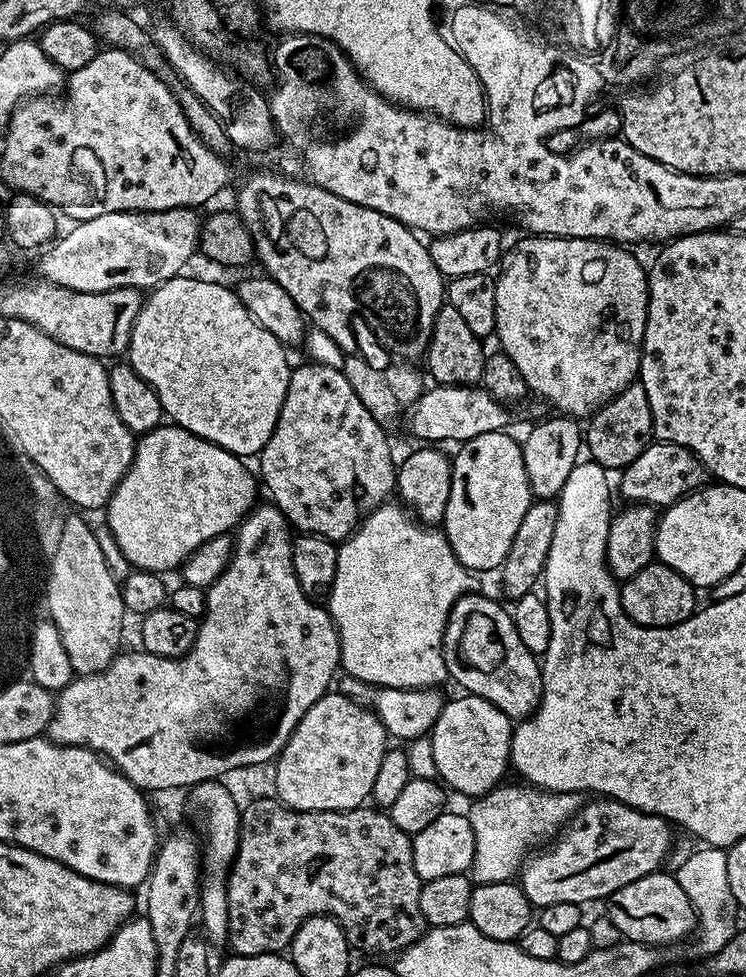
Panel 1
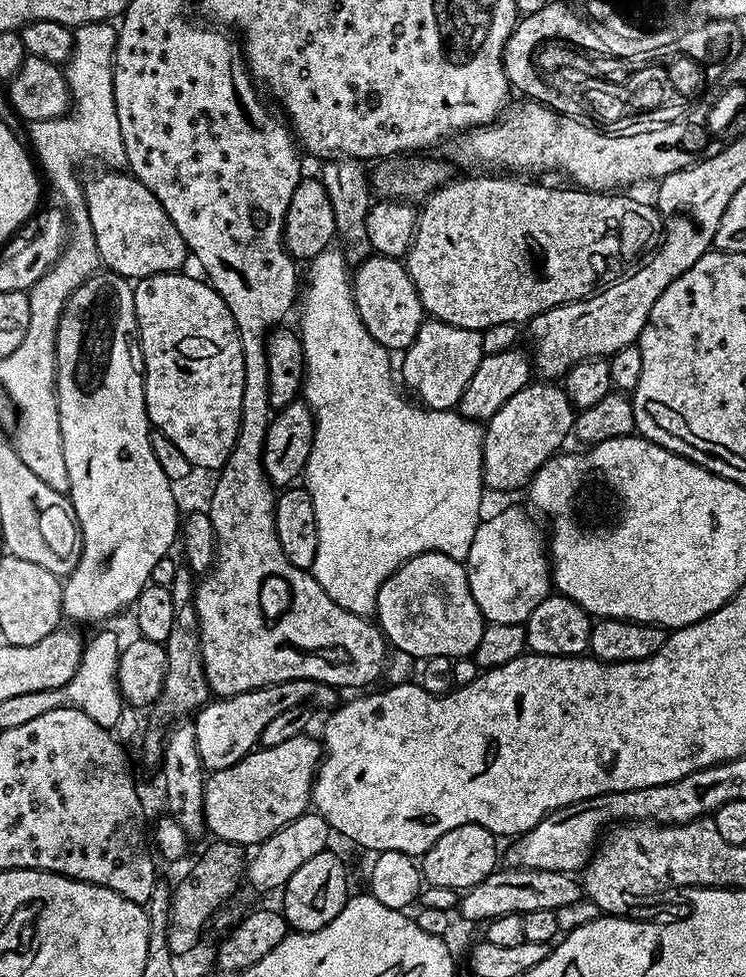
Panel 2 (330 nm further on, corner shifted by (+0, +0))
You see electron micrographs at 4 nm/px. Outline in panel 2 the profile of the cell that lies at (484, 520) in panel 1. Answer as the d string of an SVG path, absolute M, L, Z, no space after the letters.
M530 382L514 398L510 398L498 410L492 419L487 421L484 428L484 482L489 489L497 488L500 492L508 492L511 488L520 488L529 483L537 470L553 456L561 451L564 439L572 436L572 421L574 409L568 401L563 387L554 385L552 382Z

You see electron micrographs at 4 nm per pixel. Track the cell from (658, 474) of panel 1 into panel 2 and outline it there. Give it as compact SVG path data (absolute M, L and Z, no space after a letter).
M520 508L481 519L474 542L470 542L466 567L470 594L487 623L524 624L534 606L550 595L550 556L545 541L540 541L535 522Z

